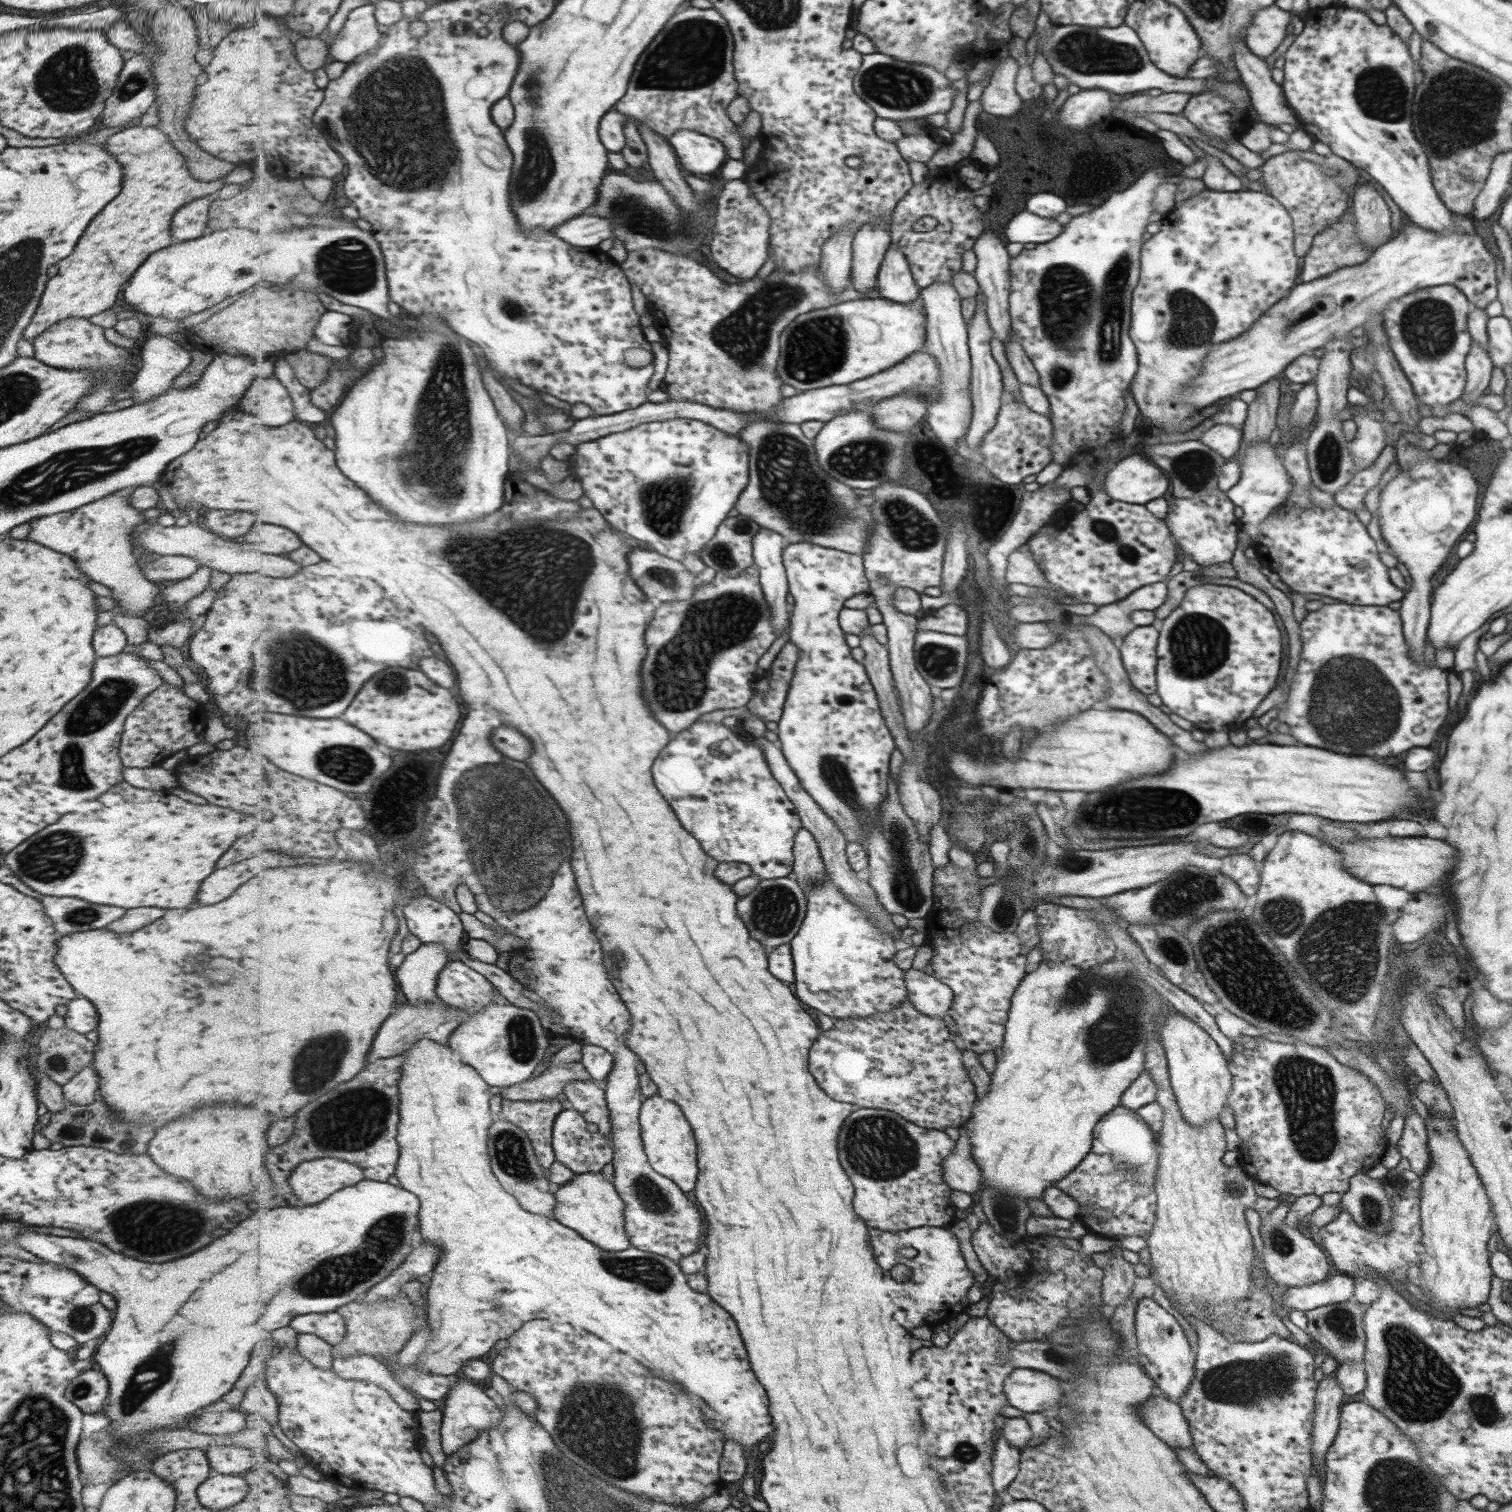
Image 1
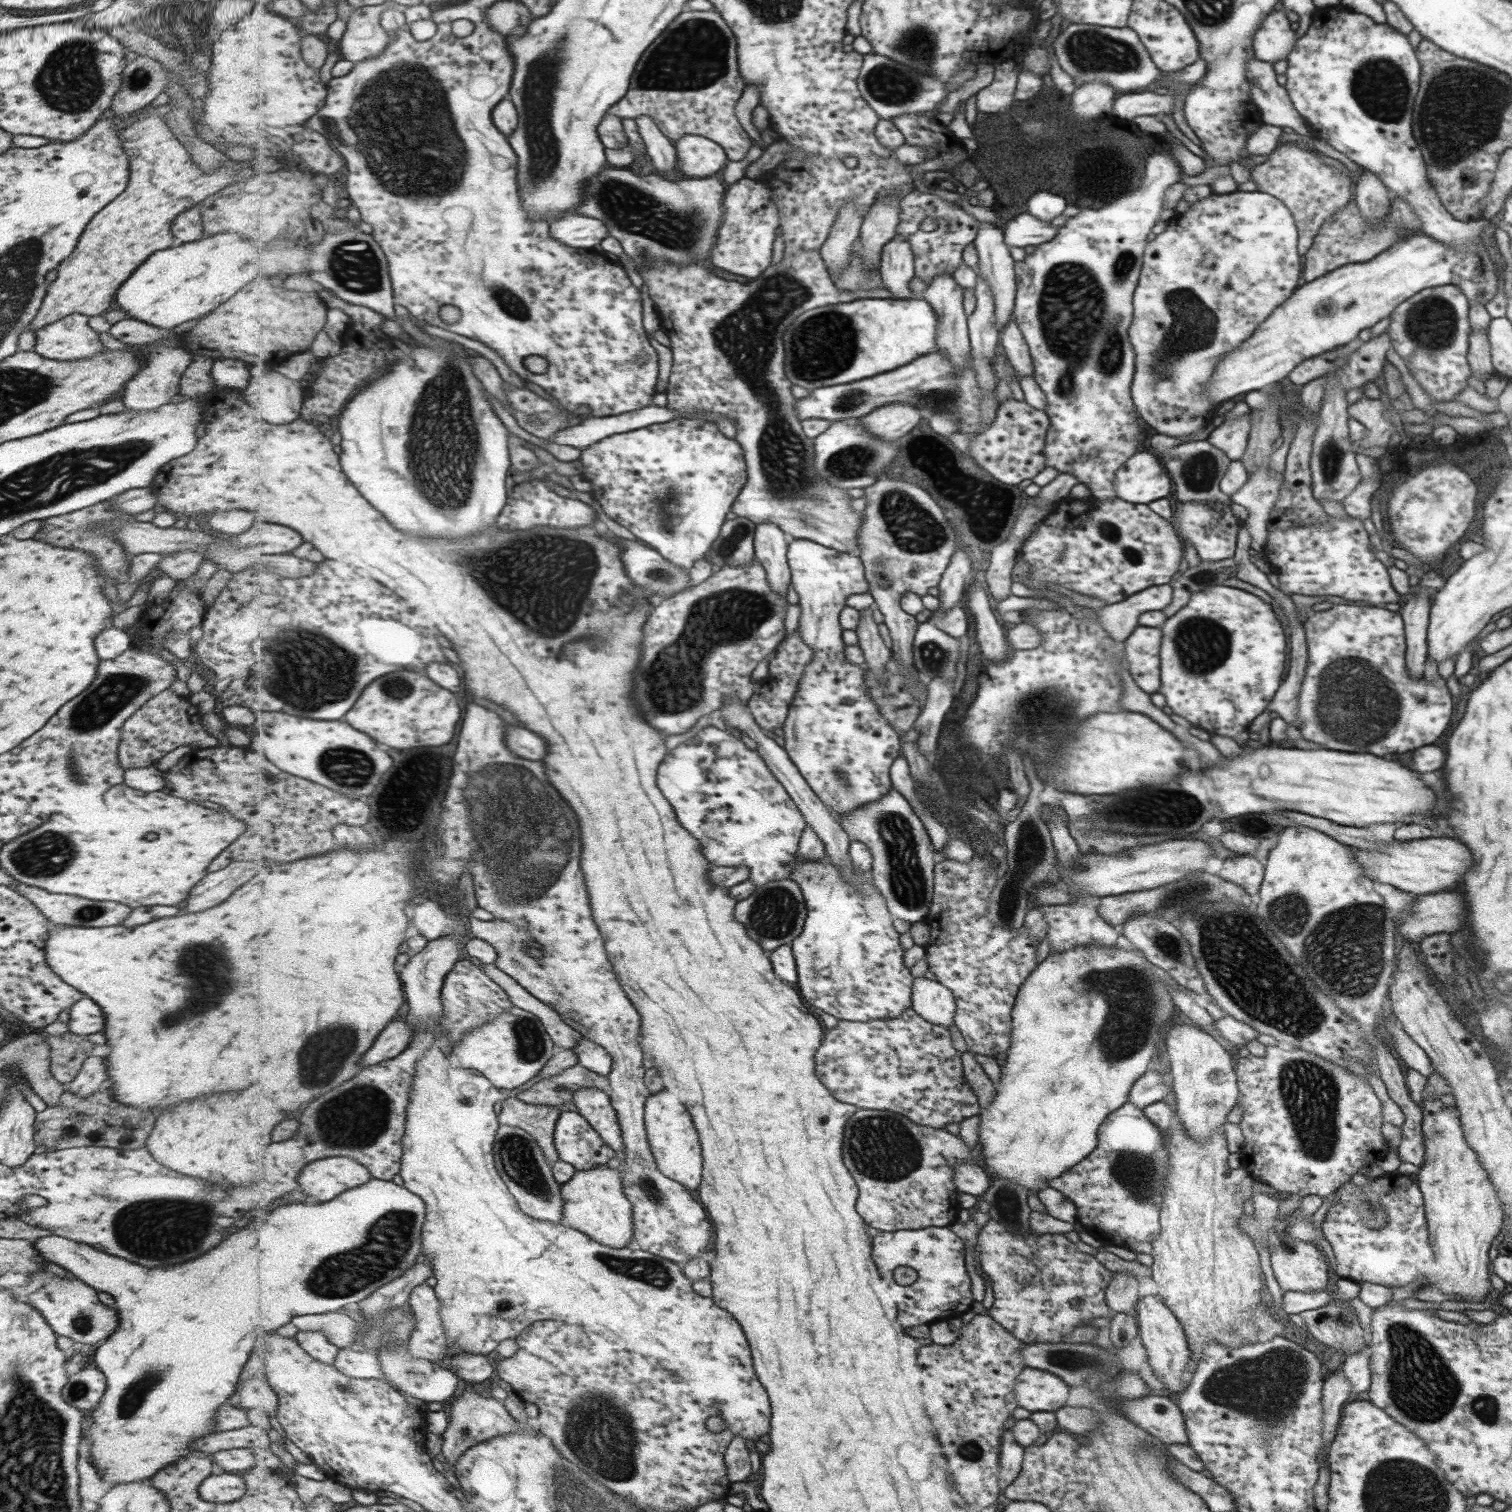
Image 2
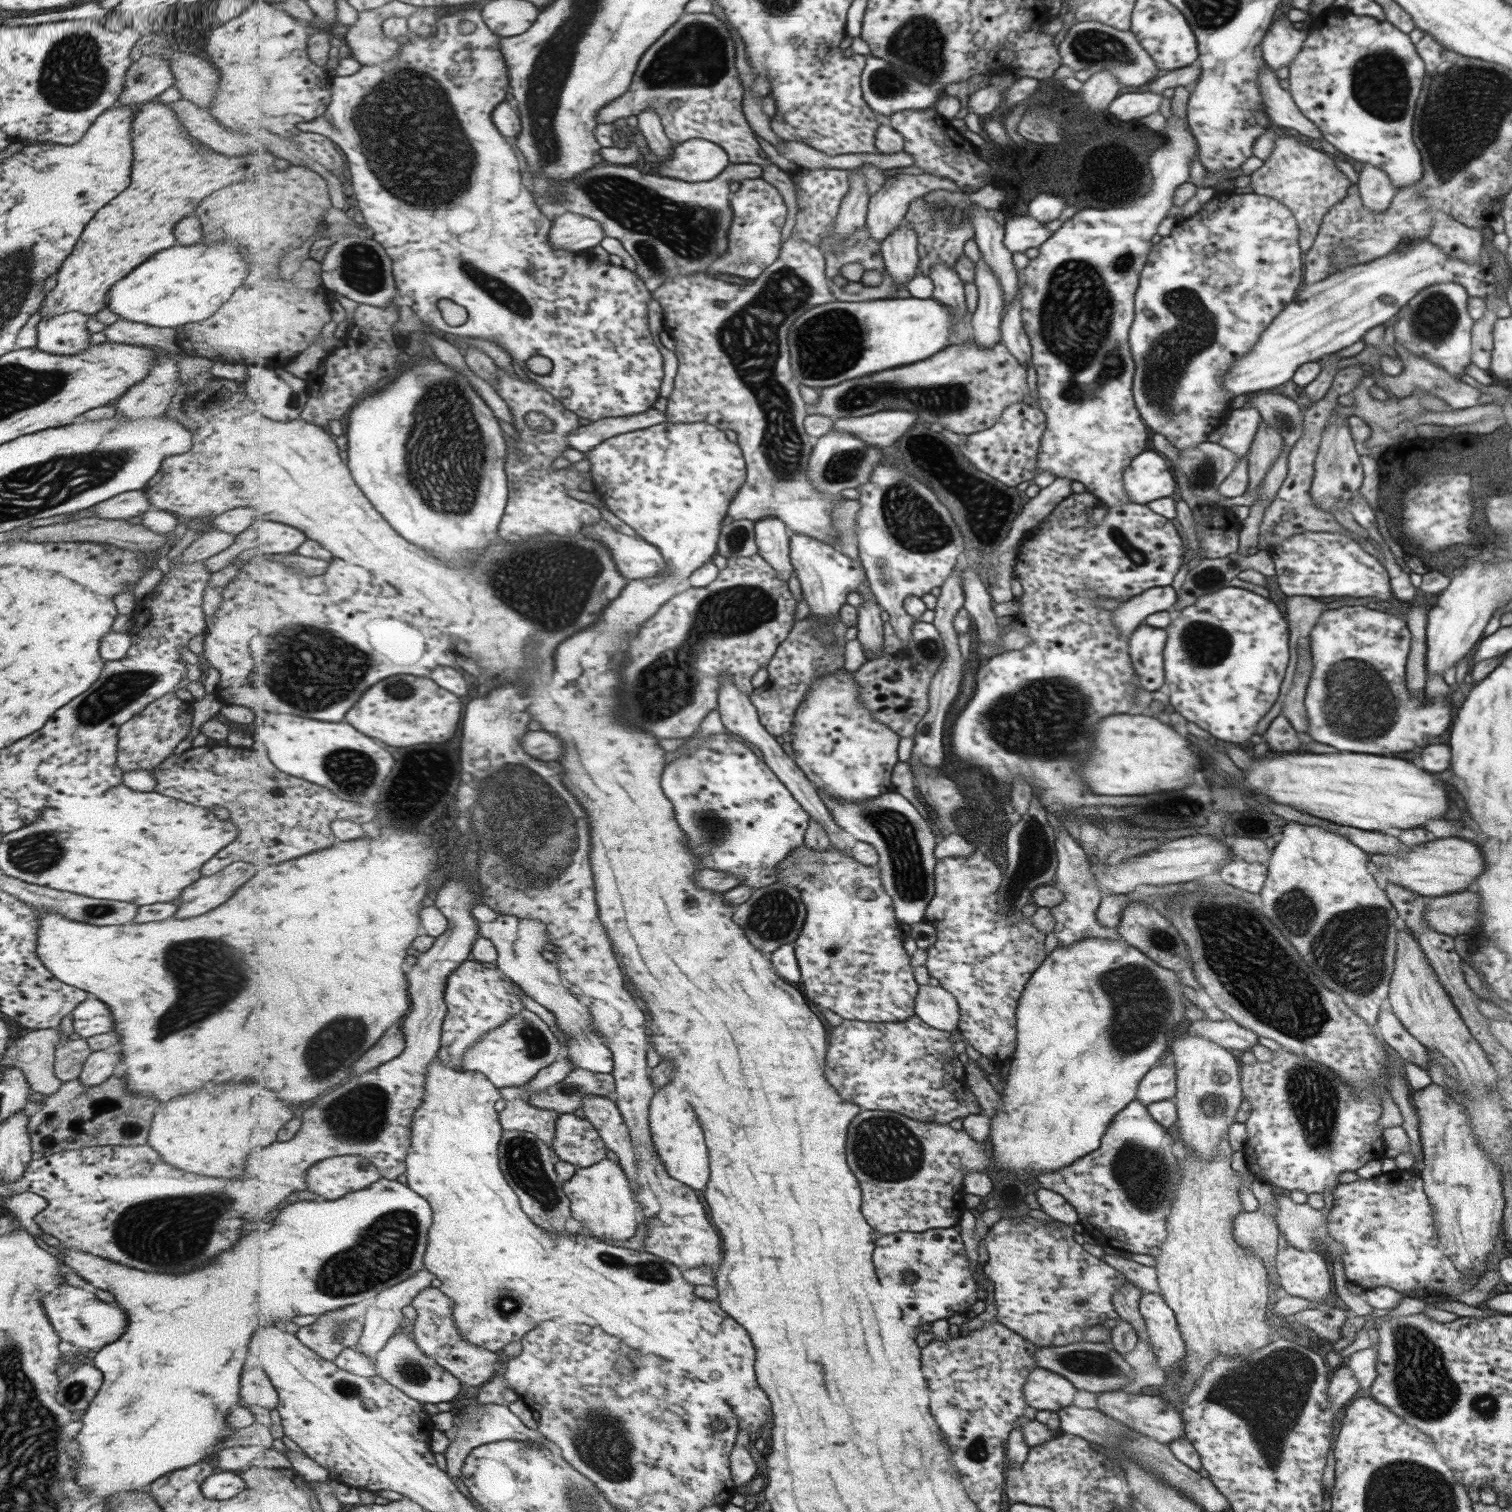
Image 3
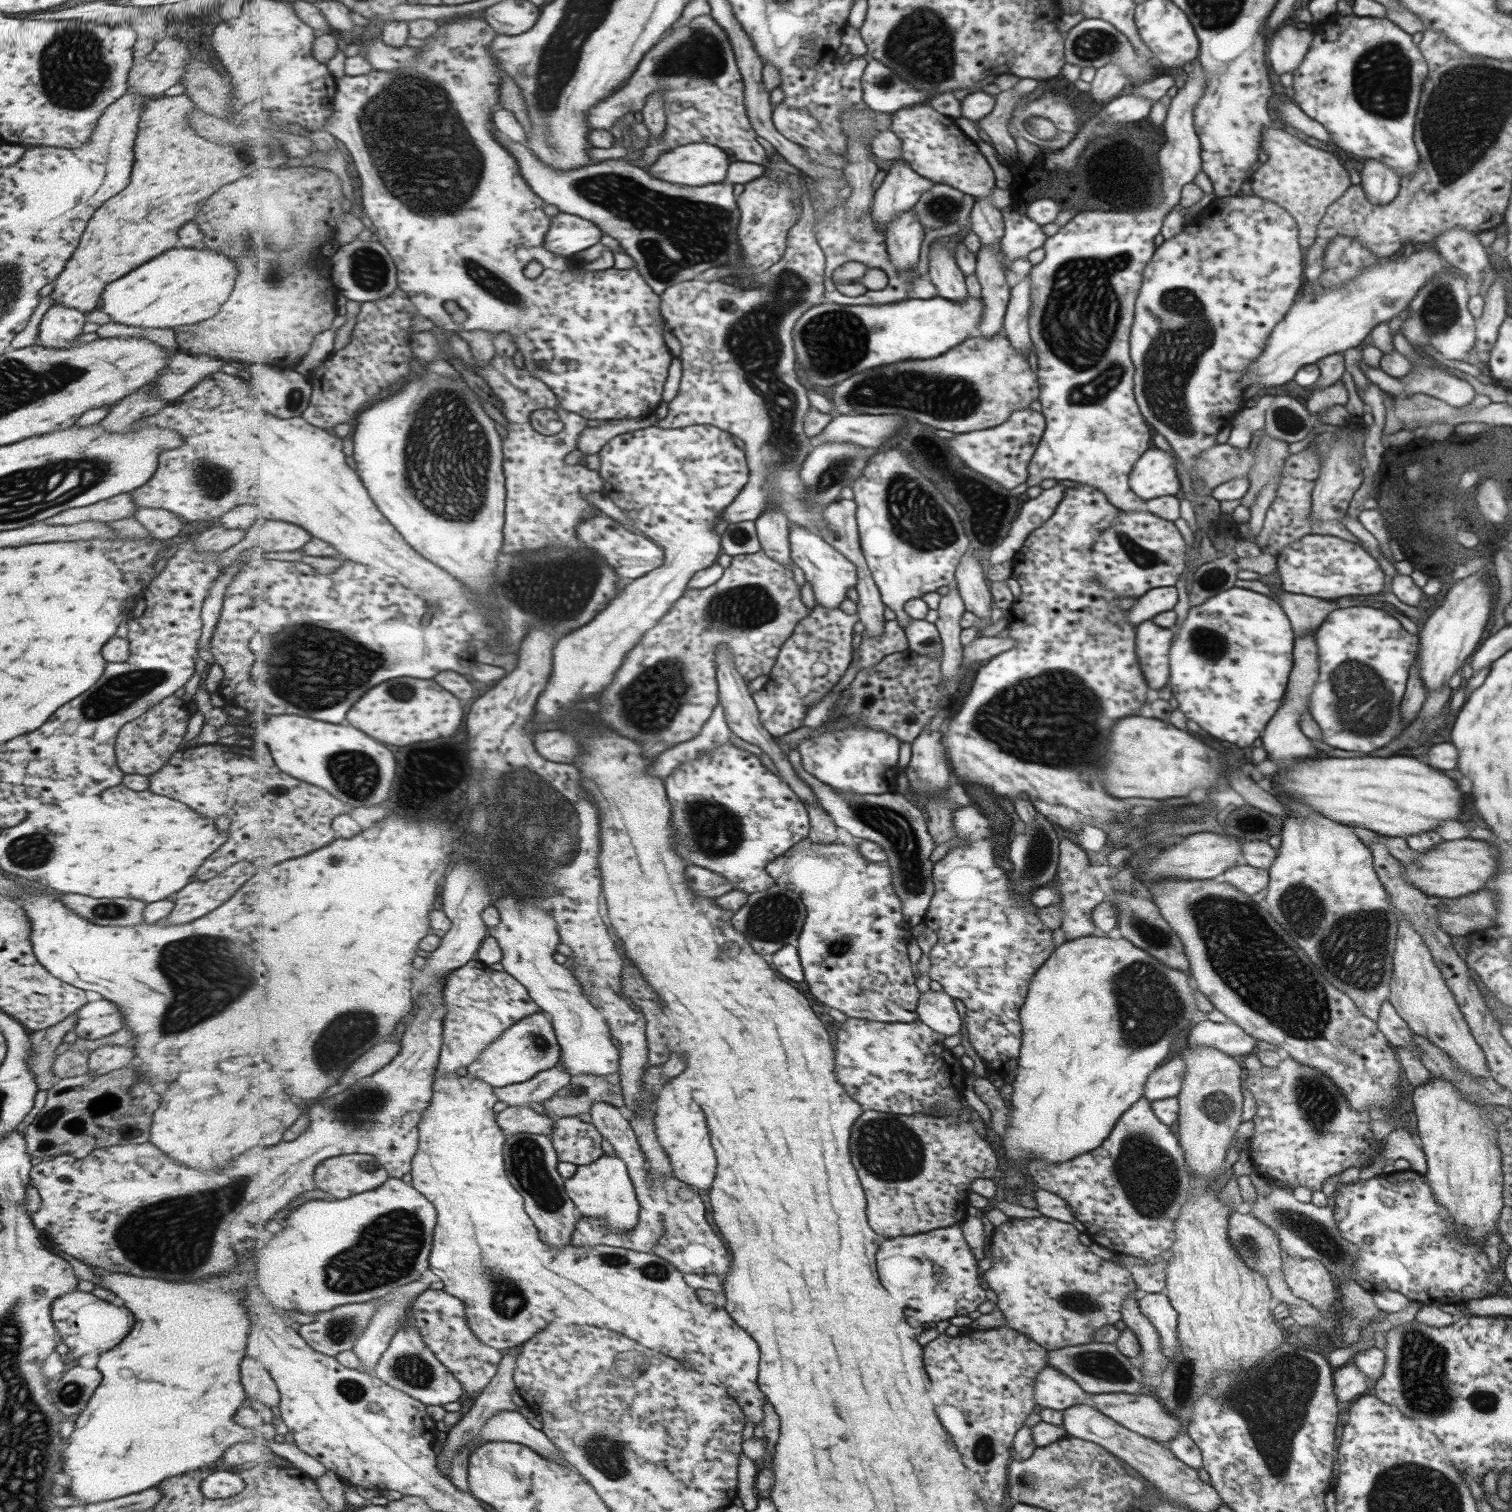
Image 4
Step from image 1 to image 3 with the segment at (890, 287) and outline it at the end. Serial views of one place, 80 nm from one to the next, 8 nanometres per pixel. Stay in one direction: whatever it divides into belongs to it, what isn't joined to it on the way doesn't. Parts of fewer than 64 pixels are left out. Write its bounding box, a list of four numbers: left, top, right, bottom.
[882,219,920,288]

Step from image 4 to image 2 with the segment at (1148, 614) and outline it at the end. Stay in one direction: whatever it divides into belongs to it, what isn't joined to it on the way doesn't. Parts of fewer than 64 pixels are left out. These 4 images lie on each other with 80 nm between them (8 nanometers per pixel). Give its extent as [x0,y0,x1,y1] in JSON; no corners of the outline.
[1096,586,1171,641]

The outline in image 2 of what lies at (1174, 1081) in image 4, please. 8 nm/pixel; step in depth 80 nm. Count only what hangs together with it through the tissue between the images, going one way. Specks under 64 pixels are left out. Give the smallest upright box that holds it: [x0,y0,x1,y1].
[1127,1070,1172,1109]

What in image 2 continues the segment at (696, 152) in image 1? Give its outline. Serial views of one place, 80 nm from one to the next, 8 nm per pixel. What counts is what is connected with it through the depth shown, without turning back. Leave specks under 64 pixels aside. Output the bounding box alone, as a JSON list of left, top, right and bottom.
[675,134,729,178]

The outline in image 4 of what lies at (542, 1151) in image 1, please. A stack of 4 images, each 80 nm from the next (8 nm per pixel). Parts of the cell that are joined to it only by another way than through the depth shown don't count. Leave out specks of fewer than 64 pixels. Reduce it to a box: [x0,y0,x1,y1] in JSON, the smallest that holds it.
[498,1106,559,1136]

